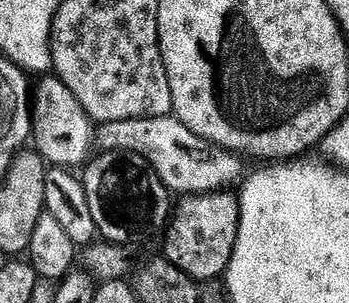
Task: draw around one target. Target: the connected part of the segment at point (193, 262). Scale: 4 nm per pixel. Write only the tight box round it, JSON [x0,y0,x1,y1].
[164,190,240,282]

